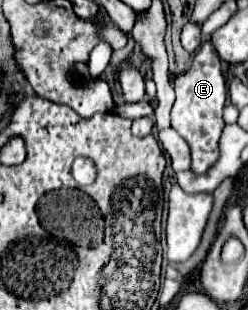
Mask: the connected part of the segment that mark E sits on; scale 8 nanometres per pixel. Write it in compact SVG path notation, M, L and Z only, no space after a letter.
M211 40L199 46L191 68L185 74L179 74L173 84L175 84L177 98L171 110L171 126L181 136L185 136L185 140L191 146L191 156L193 156L191 170L195 174L205 174L219 158L219 138L225 128L223 106L227 100L227 86L225 86L225 76L221 70L221 60Z

